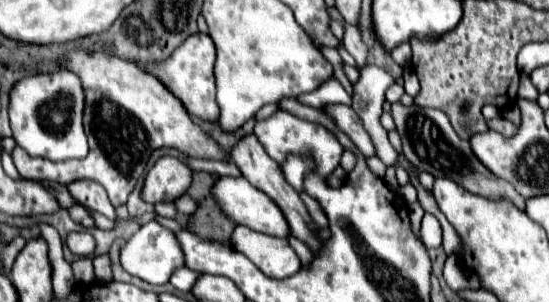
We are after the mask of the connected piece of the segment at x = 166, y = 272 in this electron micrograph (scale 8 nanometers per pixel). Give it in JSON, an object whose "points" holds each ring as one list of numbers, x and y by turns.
{"points":[[151,220,147,224,143,224,141,230,123,246,121,264,129,274,139,276,141,280,145,280,149,284,165,284,177,268,185,266,185,254,183,254,183,248,179,244,175,232,161,226,157,220]]}

